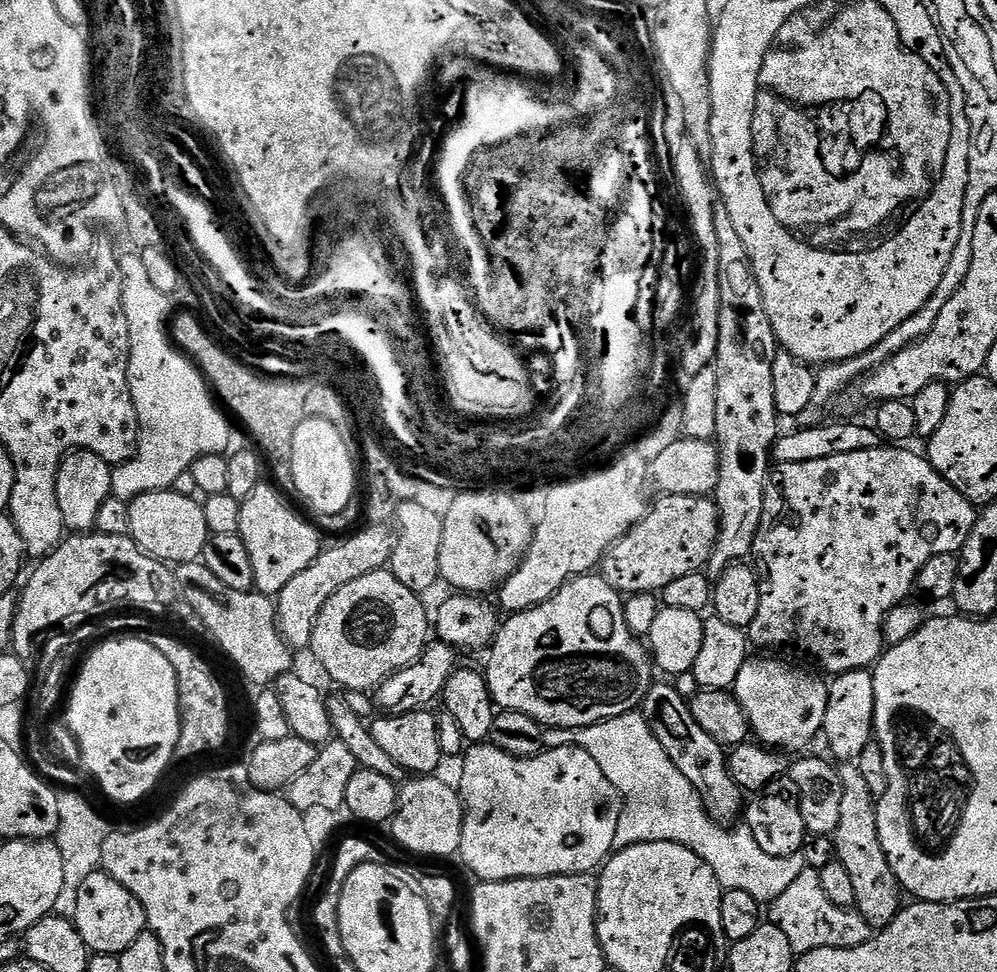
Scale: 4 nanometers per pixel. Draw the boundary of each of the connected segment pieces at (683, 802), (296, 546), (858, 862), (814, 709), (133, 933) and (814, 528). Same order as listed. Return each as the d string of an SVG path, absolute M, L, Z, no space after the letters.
M643 711L627 712L601 724L585 728L549 728L544 733L545 749L581 748L602 766L602 774L622 797L618 834L614 834L617 849L646 842L674 842L686 846L714 870L721 888L746 890L750 898L771 902L778 898L808 867L802 854L771 856L754 842L754 834L746 826L725 827L710 818L694 786L674 766L662 750L662 742L654 738L654 730Z
M262 482L250 494L250 498L242 501L242 522L240 523L240 534L242 542L246 546L246 554L250 554L250 566L254 566L254 578L256 579L255 591L261 592L264 596L275 598L279 596L282 590L286 590L288 583L294 579L297 574L302 574L314 558L322 551L320 536L316 533L316 528L312 524L307 524L286 501L283 500L281 489L273 486L271 483Z
M844 764L839 767L842 782L841 817L833 832L832 839L836 846L836 859L846 866L854 885L855 911L874 930L890 926L902 907L902 889L890 862L886 858L886 850L882 850L881 839L877 832L877 814L875 801L859 767Z
M770 656L750 658L743 664L732 690L747 714L749 727L765 747L798 752L823 733L828 709L829 685L812 674L788 666Z
M103 870L90 874L86 882L78 887L74 923L78 934L82 934L82 942L86 942L89 952L111 956L119 956L121 952L134 946L134 938L138 938L138 934L142 934L148 928L142 902L138 902L138 898L126 886L122 886L121 882Z
M881 446L874 449L858 450L857 453L838 454L836 457L819 458L818 461L794 462L793 464L781 463L775 471L768 477L768 489L766 490L766 502L762 506L762 522L758 526L758 534L756 535L756 546L754 549L754 560L758 565L758 575L760 577L760 601L758 602L758 618L754 618L754 622L748 627L747 634L749 641L753 645L756 644L760 648L769 648L767 650L772 654L782 654L778 652L789 652L792 656L801 656L804 660L809 660L812 664L817 664L820 668L832 672L833 677L841 676L847 672L854 670L868 670L875 665L876 661L884 655L886 651L886 643L884 641L884 620L888 616L888 612L894 610L899 604L905 603L913 595L916 579L922 570L922 566L926 566L926 562L930 562L930 558L934 558L938 554L956 554L963 548L966 538L970 538L970 530L974 530L974 522L976 521L977 509L955 489L950 482L946 481L933 469L927 459L923 455L920 456L916 452L907 452L904 446Z

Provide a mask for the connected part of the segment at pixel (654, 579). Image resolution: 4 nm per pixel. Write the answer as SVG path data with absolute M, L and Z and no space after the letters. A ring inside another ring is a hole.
M661 495L661 500L649 507L646 518L638 522L638 526L630 529L612 549L606 553L602 561L602 575L610 587L621 594L633 596L639 592L663 593L670 582L683 578L686 574L701 571L712 557L712 551L718 538L720 529L720 512L716 509L715 499L707 495L702 496L677 496Z

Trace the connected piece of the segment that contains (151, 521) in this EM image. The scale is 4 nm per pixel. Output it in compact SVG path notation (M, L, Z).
M175 490L151 492L134 498L130 510L130 535L146 555L163 560L169 566L187 566L203 557L209 538L204 505L197 497L183 496Z

